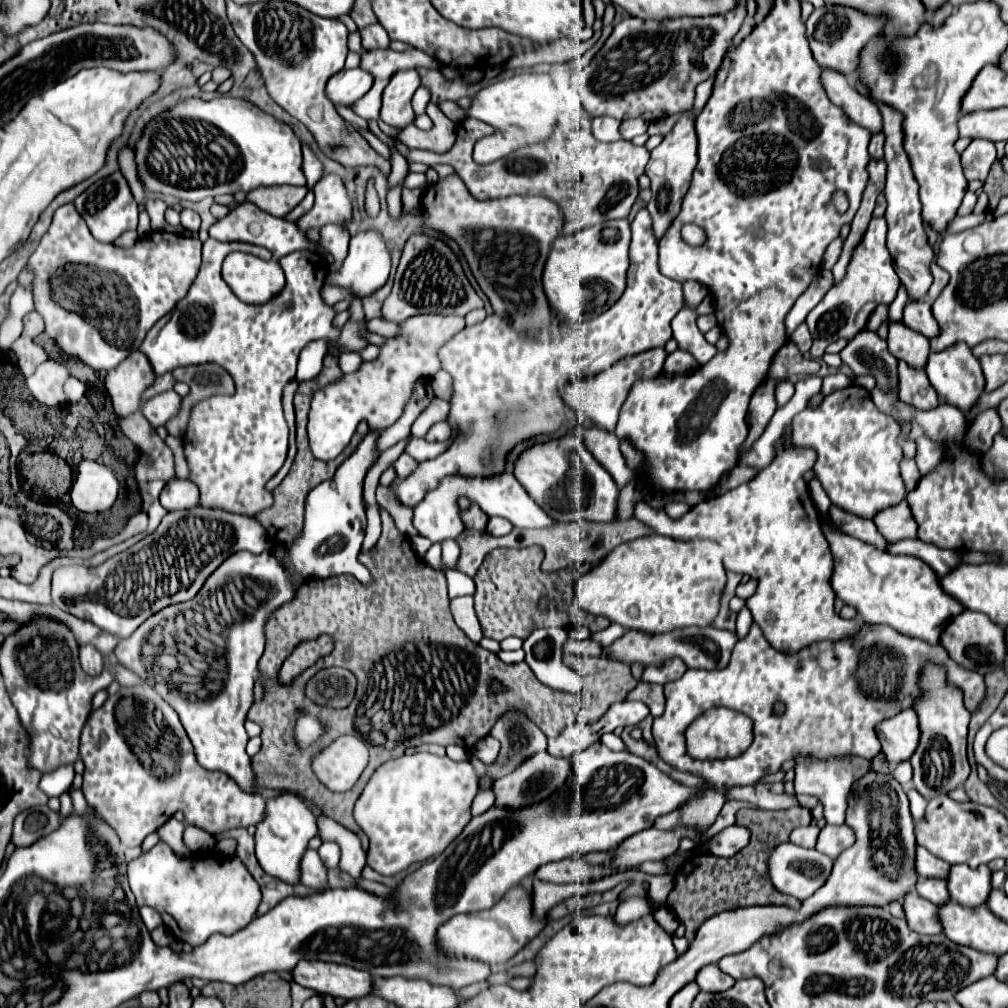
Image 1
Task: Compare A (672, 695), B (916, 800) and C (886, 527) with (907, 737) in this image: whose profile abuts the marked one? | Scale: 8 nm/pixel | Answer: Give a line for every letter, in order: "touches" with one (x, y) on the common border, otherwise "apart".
A: touches (887, 719)
B: apart
C: apart

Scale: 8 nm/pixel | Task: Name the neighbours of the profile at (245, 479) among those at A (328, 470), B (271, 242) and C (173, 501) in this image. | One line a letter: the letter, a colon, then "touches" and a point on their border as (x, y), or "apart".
A: touches (263, 509)
B: touches (245, 242)
C: touches (197, 488)

